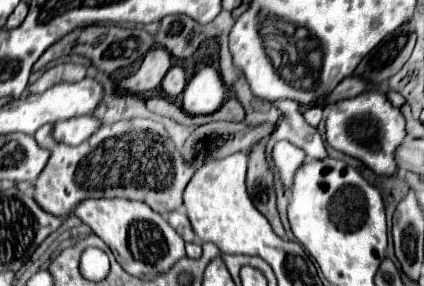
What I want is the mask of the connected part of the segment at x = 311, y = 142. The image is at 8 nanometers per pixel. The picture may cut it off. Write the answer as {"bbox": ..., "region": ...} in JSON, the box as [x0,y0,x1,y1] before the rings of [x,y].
{"bbox":[275,100,327,160],"region":[[[277,100],[275,106],[279,108],[283,120],[275,130],[275,140],[289,140],[291,144],[305,150],[307,160],[321,160],[327,156],[325,142],[319,136],[317,128],[309,126],[301,116],[301,106],[295,100]]]}

